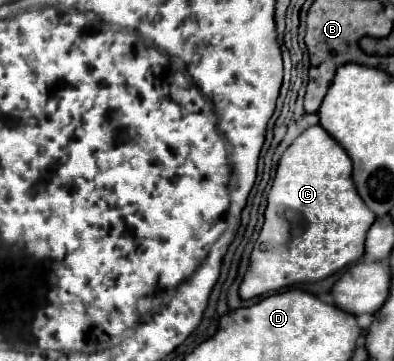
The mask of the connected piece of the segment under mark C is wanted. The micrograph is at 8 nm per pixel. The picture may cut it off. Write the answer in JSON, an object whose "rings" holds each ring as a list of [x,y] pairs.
{"rings":[[[321,125],[305,129],[283,153],[264,217],[249,271],[239,287],[241,299],[279,291],[285,285],[319,281],[359,261],[365,251],[365,235],[375,221],[351,181],[349,155]]]}

